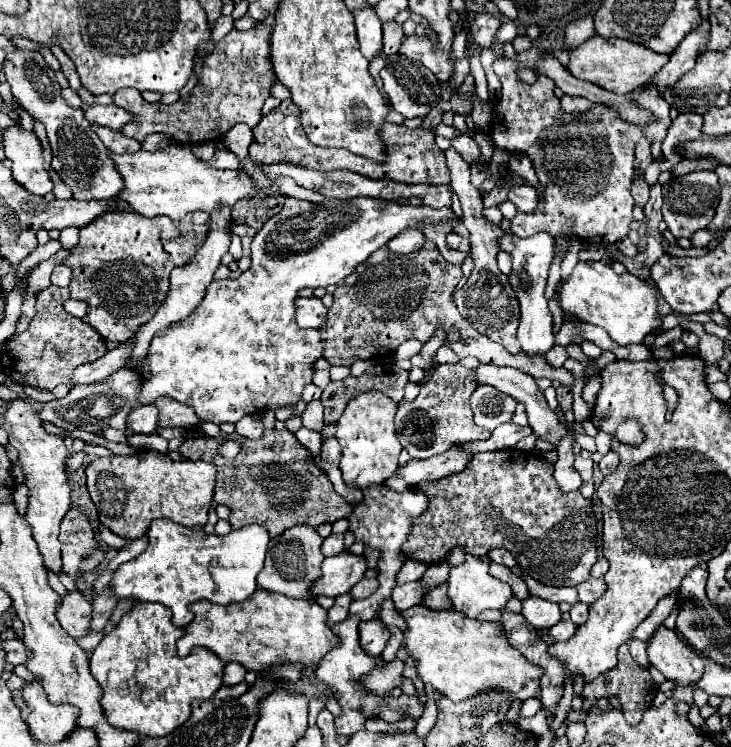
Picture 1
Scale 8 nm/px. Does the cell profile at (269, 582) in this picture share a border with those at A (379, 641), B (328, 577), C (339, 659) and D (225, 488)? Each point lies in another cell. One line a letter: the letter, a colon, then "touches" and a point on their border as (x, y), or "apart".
A: apart
B: touches (317, 580)
C: apart
D: touches (293, 526)

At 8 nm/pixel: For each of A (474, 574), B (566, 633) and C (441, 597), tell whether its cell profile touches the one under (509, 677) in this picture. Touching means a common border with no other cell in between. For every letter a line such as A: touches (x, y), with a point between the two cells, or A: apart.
A: touches (463, 613)
B: apart
C: touches (435, 610)

